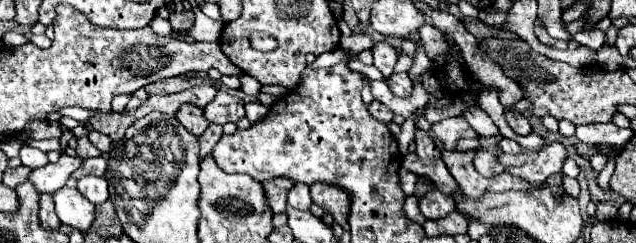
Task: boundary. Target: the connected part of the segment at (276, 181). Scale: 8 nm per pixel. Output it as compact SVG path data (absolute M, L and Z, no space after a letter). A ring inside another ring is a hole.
M271 178L263 184L267 188L267 204L273 212L285 212L287 192L293 188L293 180L289 178Z

